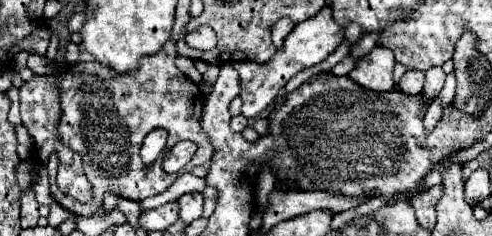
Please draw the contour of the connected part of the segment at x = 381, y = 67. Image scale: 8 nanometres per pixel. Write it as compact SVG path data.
M376 45L356 63L356 67L350 71L350 79L372 91L394 91L394 65L394 51Z

